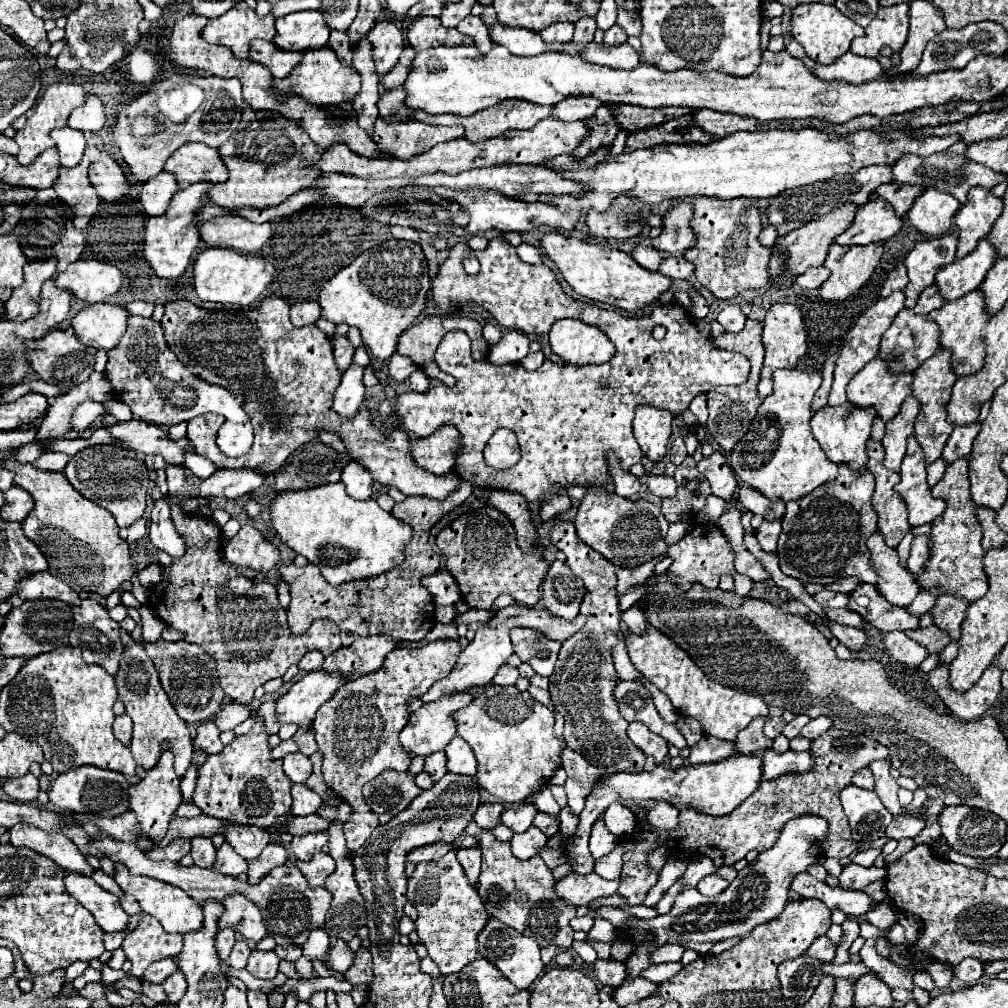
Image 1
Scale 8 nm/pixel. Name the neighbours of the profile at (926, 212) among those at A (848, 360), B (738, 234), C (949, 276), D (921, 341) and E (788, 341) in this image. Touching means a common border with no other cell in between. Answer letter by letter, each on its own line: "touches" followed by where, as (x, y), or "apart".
A: apart
B: apart
C: apart
D: apart
E: apart

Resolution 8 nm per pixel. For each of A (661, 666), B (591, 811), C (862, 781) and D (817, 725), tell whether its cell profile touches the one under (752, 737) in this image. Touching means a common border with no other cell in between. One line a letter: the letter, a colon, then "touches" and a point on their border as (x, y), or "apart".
A: touches (748, 725)
B: touches (749, 754)
C: apart
D: apart

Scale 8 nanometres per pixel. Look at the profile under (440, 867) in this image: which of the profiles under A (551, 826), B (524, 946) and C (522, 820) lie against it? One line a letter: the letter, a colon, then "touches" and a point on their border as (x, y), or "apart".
A: apart
B: touches (478, 936)
C: apart

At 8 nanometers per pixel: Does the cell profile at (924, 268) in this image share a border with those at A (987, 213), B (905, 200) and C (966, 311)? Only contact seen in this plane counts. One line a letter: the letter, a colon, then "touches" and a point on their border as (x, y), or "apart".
A: touches (956, 244)
B: apart
C: apart

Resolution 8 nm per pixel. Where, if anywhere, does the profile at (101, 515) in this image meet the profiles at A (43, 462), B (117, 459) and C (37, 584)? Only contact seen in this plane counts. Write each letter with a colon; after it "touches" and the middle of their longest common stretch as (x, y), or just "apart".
A: touches (44, 470)
B: touches (91, 499)
C: touches (63, 581)

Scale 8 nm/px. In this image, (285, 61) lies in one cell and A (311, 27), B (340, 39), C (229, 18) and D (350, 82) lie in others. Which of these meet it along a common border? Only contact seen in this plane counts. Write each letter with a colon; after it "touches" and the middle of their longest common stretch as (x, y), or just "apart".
A: touches (285, 49)
B: apart
C: touches (253, 39)
D: touches (291, 69)

